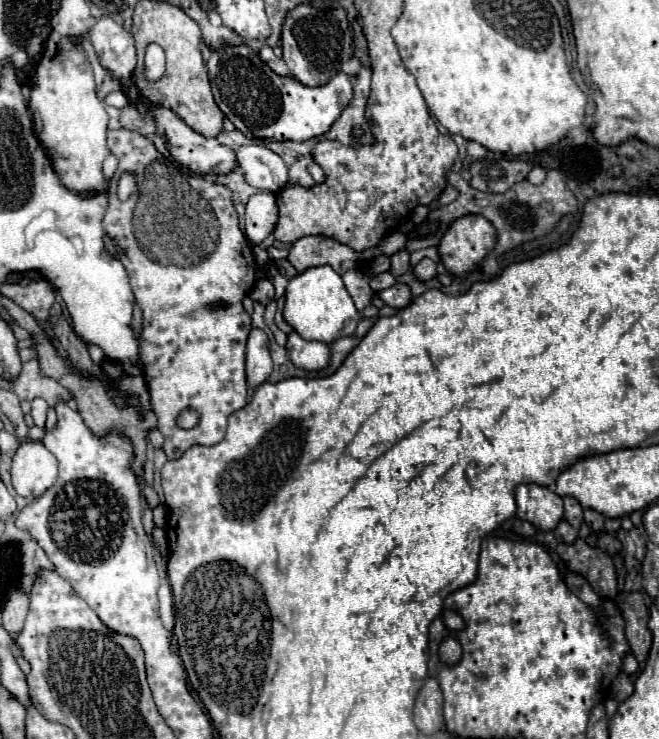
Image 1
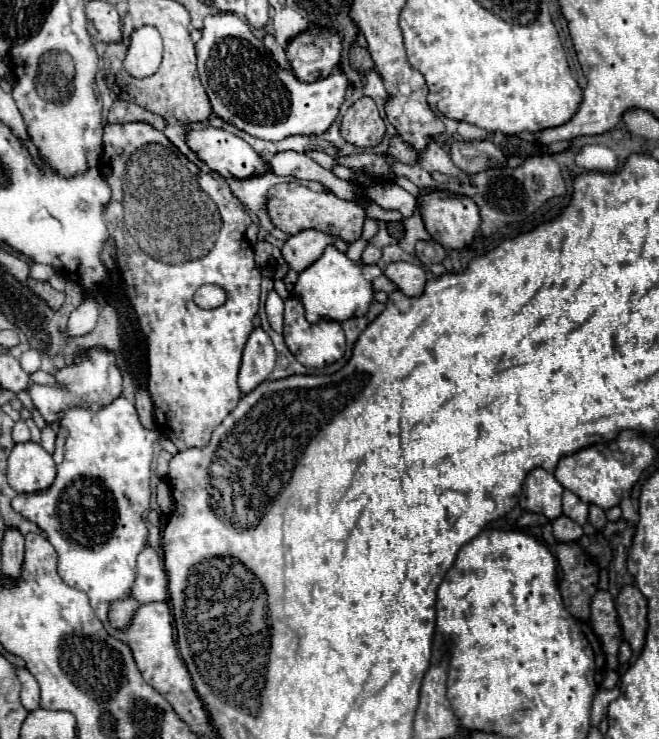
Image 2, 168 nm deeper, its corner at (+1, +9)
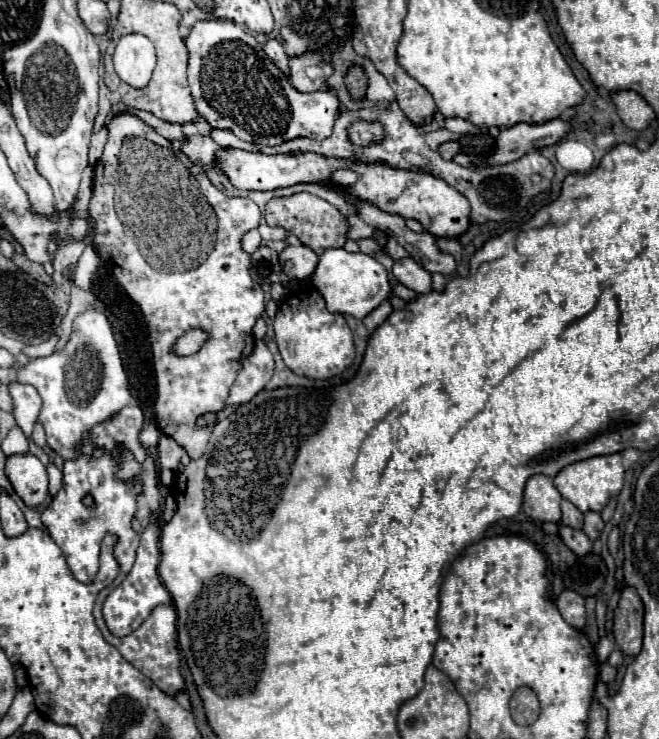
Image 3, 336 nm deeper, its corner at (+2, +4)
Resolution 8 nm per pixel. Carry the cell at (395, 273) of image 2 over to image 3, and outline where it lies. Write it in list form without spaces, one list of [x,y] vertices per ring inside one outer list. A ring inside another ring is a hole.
[[[401,258],[393,264],[393,276],[407,286],[409,290],[417,294],[429,294],[431,292],[431,274],[421,268],[413,258]]]

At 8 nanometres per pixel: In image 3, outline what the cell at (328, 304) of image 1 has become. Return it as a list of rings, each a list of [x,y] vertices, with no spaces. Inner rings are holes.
[[[329,248],[319,256],[319,264],[311,276],[311,282],[325,298],[329,312],[349,314],[355,318],[365,318],[391,294],[387,270],[375,258],[361,252],[351,254],[343,248]]]

